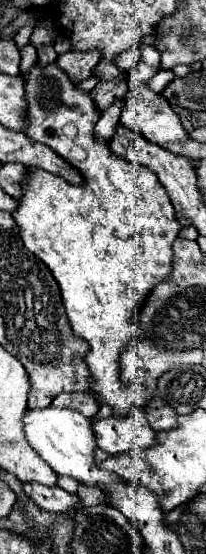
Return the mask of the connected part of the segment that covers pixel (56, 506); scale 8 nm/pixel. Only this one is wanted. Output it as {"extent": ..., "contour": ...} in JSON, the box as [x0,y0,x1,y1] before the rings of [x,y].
{"extent":[23,484,79,516],"contour":[[[23,484],[27,496],[45,512],[67,516],[71,508],[79,502],[77,494],[69,494],[61,488],[45,488],[43,484]]]}

